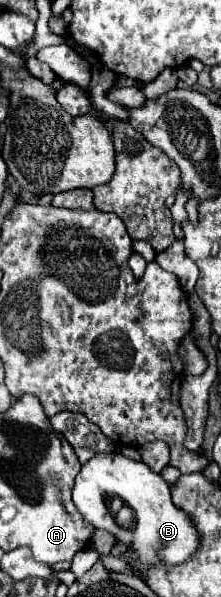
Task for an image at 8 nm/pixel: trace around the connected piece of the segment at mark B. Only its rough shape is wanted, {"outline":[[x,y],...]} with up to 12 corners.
{"outline":[[116,451],[72,501],[138,563],[178,565],[200,535],[170,485]]}

